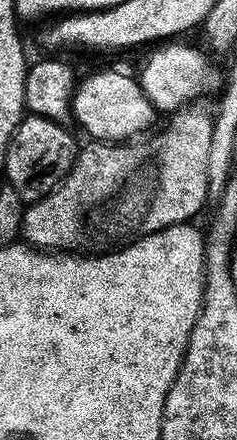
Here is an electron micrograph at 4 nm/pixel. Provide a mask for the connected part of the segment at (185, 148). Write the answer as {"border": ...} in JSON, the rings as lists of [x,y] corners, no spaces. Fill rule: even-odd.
{"border":[[[192,108],[171,112],[159,133],[119,142],[91,140],[90,145],[83,149],[81,146],[70,172],[55,189],[47,197],[25,206],[21,240],[43,251],[113,251],[149,233],[193,222],[194,216],[208,205],[208,151],[211,150],[214,118],[202,109]]]}

